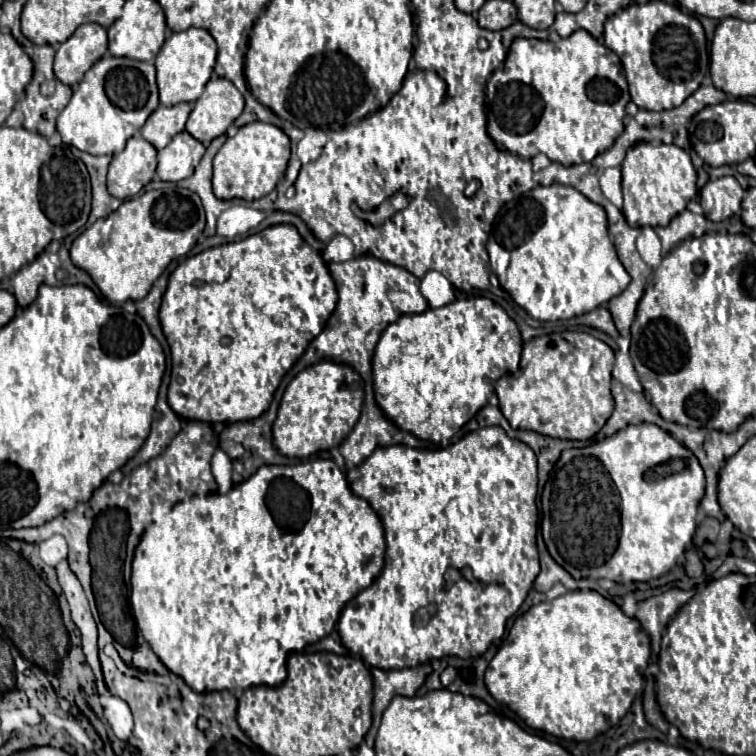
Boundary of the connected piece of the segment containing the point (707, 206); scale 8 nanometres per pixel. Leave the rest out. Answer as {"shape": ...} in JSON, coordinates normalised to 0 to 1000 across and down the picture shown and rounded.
{"shape":[[[956,233],[948,238],[938,238],[927,251],[927,272],[930,283],[943,291],[959,291],[980,278],[983,249],[970,233]]]}

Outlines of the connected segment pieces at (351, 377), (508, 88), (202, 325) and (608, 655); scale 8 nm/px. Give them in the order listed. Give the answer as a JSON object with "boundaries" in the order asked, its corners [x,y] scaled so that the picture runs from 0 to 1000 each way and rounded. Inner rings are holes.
{"boundaries":[[[[425,476],[396,492],[380,511],[364,561],[361,582],[372,601],[385,606],[406,606],[422,595],[446,590],[470,563],[480,540],[480,503],[459,481]]],[[[763,40],[739,56],[681,50],[665,93],[655,93],[644,108],[644,175],[660,198],[679,201],[689,209],[700,212],[718,201],[745,220],[771,217],[800,201],[824,175],[827,140],[832,132],[829,106],[819,74],[792,58],[782,45],[776,45],[776,40]]],[[[366,296],[366,299],[351,302],[340,310],[332,310],[316,320],[274,328],[258,339],[245,341],[224,365],[224,378],[216,389],[216,402],[213,402],[213,413],[210,413],[216,442],[218,442],[224,460],[226,460],[226,508],[224,508],[224,521],[221,521],[224,537],[239,553],[263,556],[263,558],[274,558],[274,561],[335,556],[335,553],[345,550],[356,540],[361,521],[364,521],[372,500],[377,497],[377,492],[393,479],[393,474],[403,466],[409,452],[425,442],[425,437],[430,434],[430,426],[438,418],[438,413],[443,410],[443,405],[446,405],[446,384],[443,384],[443,373],[435,362],[434,351],[427,347],[422,333],[417,333],[396,312],[393,302],[385,296]]],[[[758,780],[734,794],[702,802],[687,815],[642,889],[642,907],[657,929],[684,942],[697,960],[747,979],[782,979],[813,960],[835,937],[851,907],[851,886],[861,865],[860,844],[843,817],[832,817],[787,780]]]]}

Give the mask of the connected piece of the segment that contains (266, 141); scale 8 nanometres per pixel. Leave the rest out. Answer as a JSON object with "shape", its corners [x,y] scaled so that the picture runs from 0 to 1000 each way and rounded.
{"shape":[[[343,159],[324,164],[308,183],[300,183],[300,188],[292,193],[292,198],[282,212],[284,259],[292,265],[319,262],[327,267],[348,262],[374,235],[380,212],[382,212],[382,180],[372,169]]]}

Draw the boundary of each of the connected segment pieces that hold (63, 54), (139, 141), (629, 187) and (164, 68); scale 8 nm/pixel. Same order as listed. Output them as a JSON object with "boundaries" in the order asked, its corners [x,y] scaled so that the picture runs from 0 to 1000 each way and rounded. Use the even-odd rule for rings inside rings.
{"boundaries":[[[[110,32],[78,61],[70,85],[73,101],[83,111],[99,114],[136,71],[142,71],[142,40],[134,32]]],[[[179,177],[168,185],[163,201],[152,204],[142,230],[142,249],[144,257],[165,265],[179,259],[192,243],[200,241],[205,233],[205,212],[208,198],[197,190],[187,177]]],[[[845,188],[829,198],[821,217],[824,228],[824,283],[829,296],[843,299],[882,299],[885,291],[903,280],[909,267],[922,259],[922,228],[911,204],[893,190],[864,193]]],[[[250,37],[242,42],[231,42],[224,53],[218,53],[216,63],[205,77],[213,138],[229,140],[237,135],[258,135],[269,124],[269,116],[279,103],[284,77],[287,77],[287,58],[274,40]]]]}

